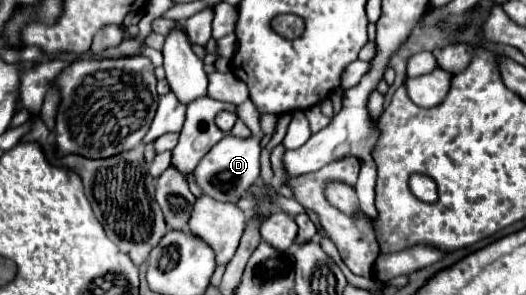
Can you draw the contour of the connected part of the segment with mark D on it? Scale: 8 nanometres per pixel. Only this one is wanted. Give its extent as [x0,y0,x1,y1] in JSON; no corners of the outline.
[193,99,263,204]

